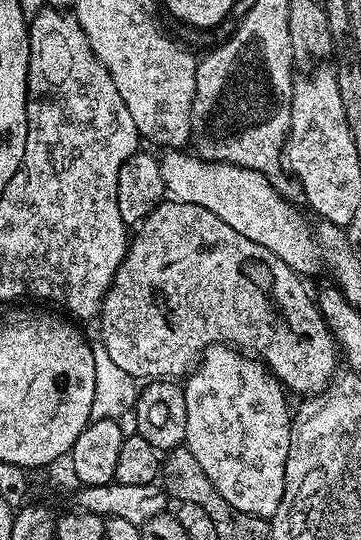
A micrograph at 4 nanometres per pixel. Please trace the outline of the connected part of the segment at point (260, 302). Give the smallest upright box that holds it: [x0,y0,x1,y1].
[90,200,340,420]

